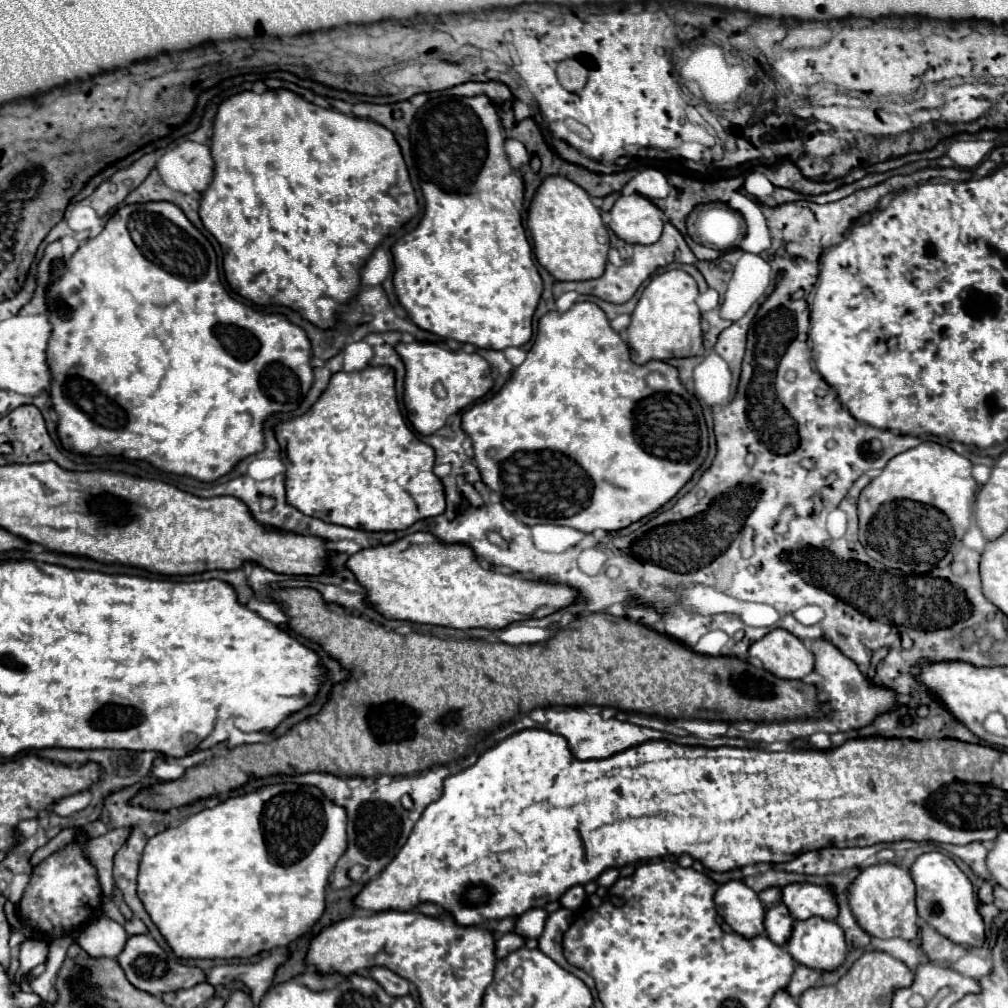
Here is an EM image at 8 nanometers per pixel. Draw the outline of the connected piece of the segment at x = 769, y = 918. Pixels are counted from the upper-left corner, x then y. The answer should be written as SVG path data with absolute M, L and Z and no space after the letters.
M775 905L773 909L767 911L765 915L765 931L767 937L777 943L777 945L785 945L789 941L789 935L793 931L793 917L789 915L785 905Z

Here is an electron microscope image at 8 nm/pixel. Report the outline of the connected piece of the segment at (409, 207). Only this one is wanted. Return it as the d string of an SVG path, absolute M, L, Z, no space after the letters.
M279 89L279 91L265 91L261 95L253 91L245 91L239 95L233 95L225 99L219 105L217 117L215 117L215 127L213 127L213 137L211 137L211 153L215 161L215 175L213 183L209 189L201 195L201 207L199 215L205 225L205 229L219 241L223 249L223 271L229 287L245 297L247 301L267 307L267 305L285 305L303 315L307 321L311 321L317 327L333 327L337 319L337 309L339 305L345 305L361 285L361 269L375 251L375 247L391 233L395 233L399 227L403 227L409 219L413 219L419 211L415 189L411 185L407 165L403 161L401 149L389 129L375 121L365 121L357 119L345 113L339 113L335 109L321 109L303 97Z

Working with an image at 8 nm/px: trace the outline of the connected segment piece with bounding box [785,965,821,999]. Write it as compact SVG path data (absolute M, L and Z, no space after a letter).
M797 965L795 973L793 973L791 981L789 981L789 985L785 987L785 991L789 991L789 995L793 995L797 999L801 993L805 993L811 987L815 987L819 983L819 977L821 977L819 971L809 969L805 965Z

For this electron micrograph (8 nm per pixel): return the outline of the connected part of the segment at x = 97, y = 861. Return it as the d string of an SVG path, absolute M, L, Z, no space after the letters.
M109 829L105 835L89 839L85 845L85 853L91 859L91 863L97 867L99 883L103 889L103 895L113 899L115 881L113 881L113 857L119 851L119 847L129 839L131 829Z

